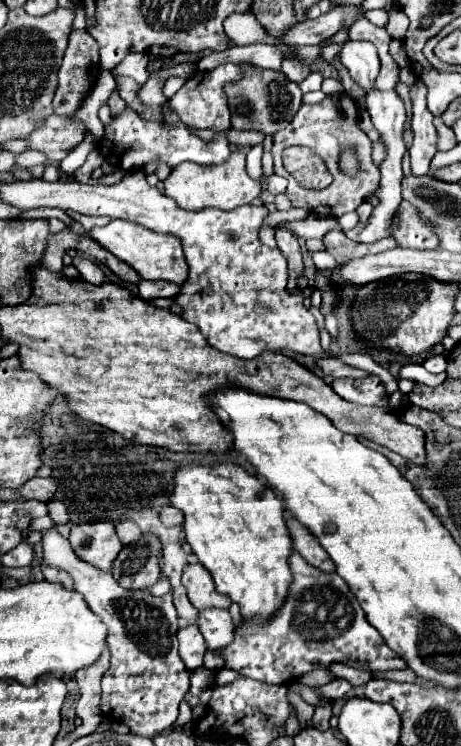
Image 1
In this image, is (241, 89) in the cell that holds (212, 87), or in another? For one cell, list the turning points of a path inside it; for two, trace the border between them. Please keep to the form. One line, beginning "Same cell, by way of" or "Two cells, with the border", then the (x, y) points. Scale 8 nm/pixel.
Two cells, with the border (231, 128), (231, 112), (228, 106), (226, 93), (224, 92), (224, 84), (234, 83), (236, 80), (241, 80), (243, 73), (247, 68), (247, 65)

